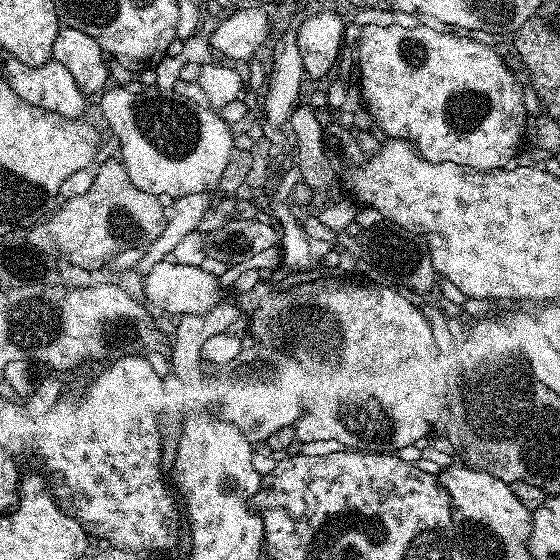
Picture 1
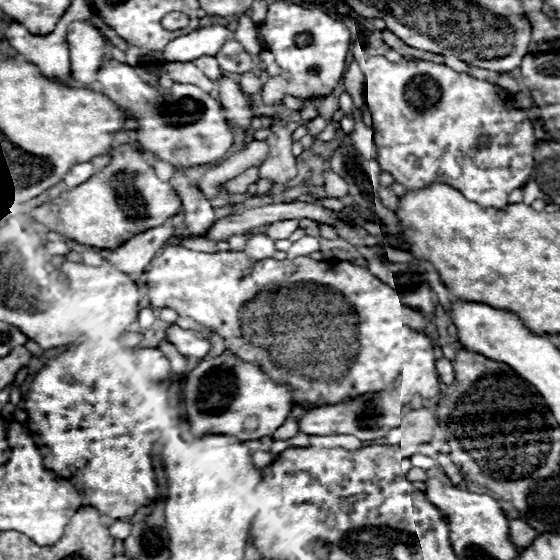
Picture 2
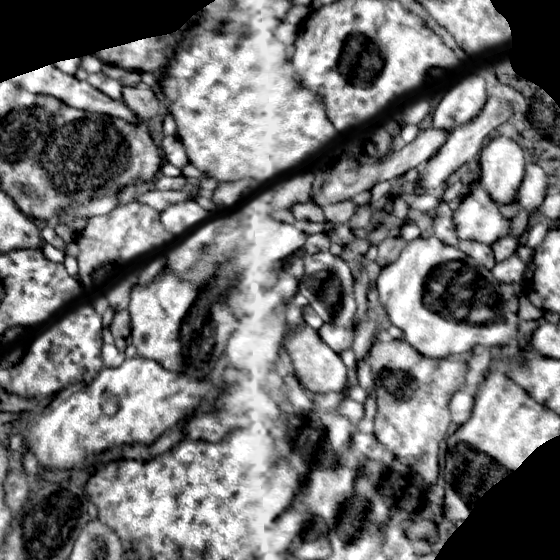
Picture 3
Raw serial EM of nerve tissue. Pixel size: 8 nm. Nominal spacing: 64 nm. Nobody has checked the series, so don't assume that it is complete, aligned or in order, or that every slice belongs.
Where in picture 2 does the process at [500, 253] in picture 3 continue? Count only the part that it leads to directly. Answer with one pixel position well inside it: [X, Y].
[207, 64]

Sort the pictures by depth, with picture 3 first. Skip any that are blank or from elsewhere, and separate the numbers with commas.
3, 1, 2

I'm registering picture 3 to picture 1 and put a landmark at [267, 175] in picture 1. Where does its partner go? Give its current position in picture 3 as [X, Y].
[370, 224]

